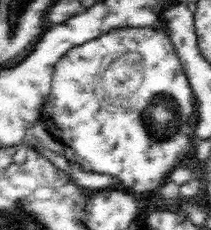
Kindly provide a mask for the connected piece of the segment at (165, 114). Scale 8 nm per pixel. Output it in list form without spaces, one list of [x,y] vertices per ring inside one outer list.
[[[112,26],[110,30],[98,34],[98,38],[90,38],[88,42],[68,50],[56,62],[50,79],[47,110],[41,119],[54,140],[74,150],[77,163],[84,170],[116,177],[123,190],[135,193],[159,190],[164,180],[168,180],[164,174],[182,164],[188,164],[192,134],[195,132],[190,128],[176,126],[188,126],[190,116],[195,114],[195,96],[171,38],[162,28]]]

